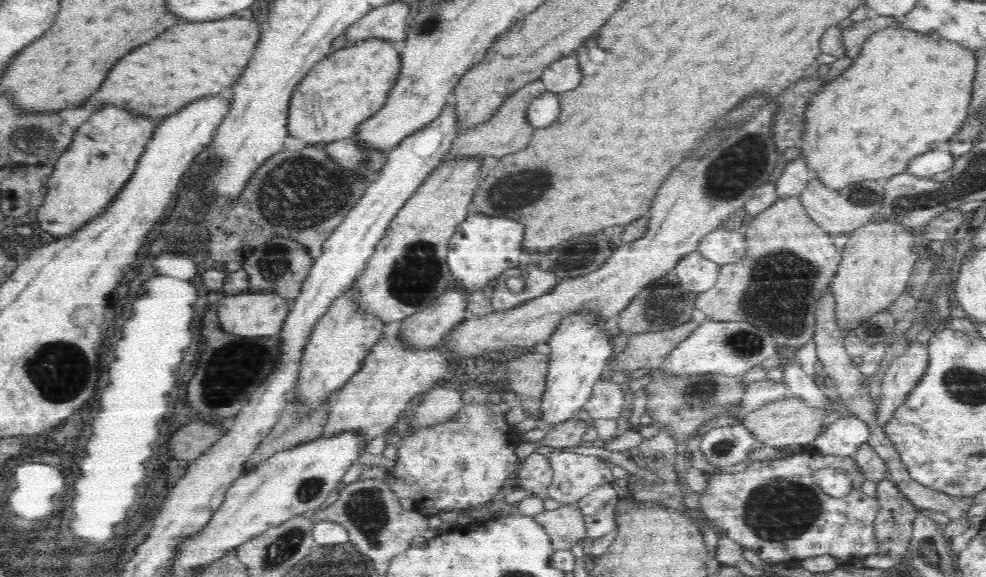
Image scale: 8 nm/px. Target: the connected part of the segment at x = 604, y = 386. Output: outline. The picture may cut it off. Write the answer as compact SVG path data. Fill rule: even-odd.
M600 379L593 387L592 395L586 402L584 410L590 419L605 418L606 420L618 419L620 411L625 406L625 393L621 386L614 382Z

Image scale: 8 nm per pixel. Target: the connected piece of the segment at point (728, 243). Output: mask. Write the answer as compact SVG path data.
M722 226L708 232L697 250L704 258L724 266L724 264L734 264L746 254L745 234L736 231L728 231Z

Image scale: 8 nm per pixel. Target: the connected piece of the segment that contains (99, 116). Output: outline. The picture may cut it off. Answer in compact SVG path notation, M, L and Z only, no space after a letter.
M106 106L98 112L94 112L86 122L78 127L74 132L72 142L55 164L49 178L44 202L37 210L36 219L44 232L50 232L55 239L65 237L75 233L89 220L100 216L134 174L138 160L146 148L146 143L153 137L154 126L156 126L156 122L152 118L128 112L118 106Z

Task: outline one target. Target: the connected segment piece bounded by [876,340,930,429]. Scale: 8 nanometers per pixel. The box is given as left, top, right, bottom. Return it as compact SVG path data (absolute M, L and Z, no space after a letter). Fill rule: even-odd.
M914 340L900 357L893 359L890 368L882 378L882 399L877 406L876 421L883 426L908 398L908 394L918 386L930 362L928 348Z

